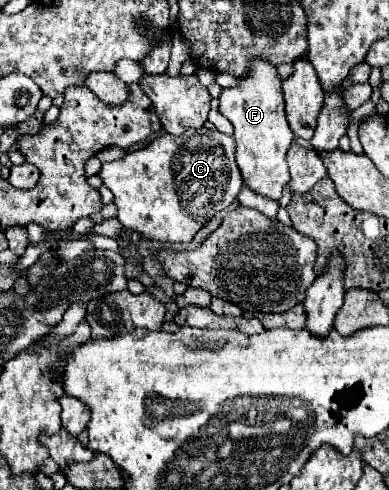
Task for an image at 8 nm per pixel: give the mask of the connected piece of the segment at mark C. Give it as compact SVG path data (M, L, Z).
M188 129L180 137L160 135L144 149L132 151L120 161L104 163L98 177L114 193L118 221L126 229L160 243L190 243L240 193L242 177L234 151L234 137L216 129Z

